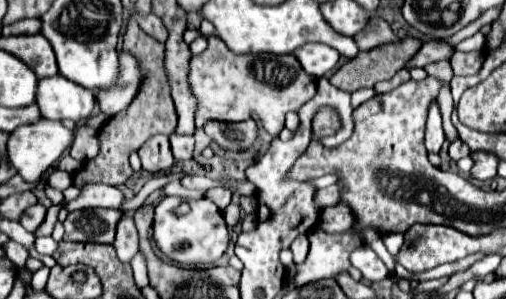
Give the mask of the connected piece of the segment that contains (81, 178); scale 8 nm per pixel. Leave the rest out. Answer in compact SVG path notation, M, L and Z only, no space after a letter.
M131 17L127 23L127 31L125 31L125 41L123 41L123 49L131 51L137 55L141 67L145 67L145 81L141 85L141 91L137 95L137 99L121 113L117 113L113 119L109 119L101 131L99 131L99 141L101 141L101 151L95 159L87 161L83 165L81 171L77 171L73 175L73 185L75 187L83 187L85 183L105 183L105 185L123 185L131 175L133 169L129 165L129 153L133 149L139 149L147 139L151 139L153 135L171 135L177 127L177 113L173 107L173 99L171 99L171 87L169 87L169 79L167 79L167 71L163 65L165 59L165 45L153 37L149 37L139 23Z

